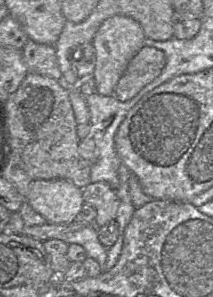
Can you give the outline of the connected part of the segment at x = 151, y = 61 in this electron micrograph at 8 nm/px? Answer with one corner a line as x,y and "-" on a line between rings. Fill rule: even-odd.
143,46
119,79
113,95
122,102
132,99
145,85
159,76
166,65
165,53

